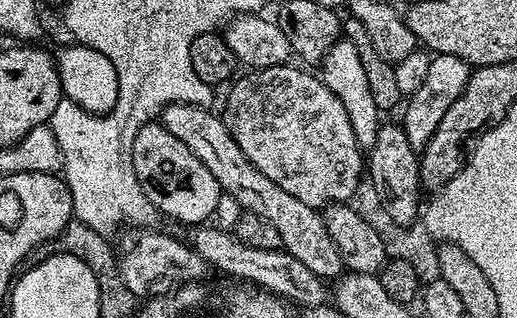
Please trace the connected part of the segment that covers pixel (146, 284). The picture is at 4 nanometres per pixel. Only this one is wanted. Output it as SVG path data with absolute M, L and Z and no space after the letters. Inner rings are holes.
M154 229L139 230L135 239L130 239L123 245L122 251L120 247L118 255L118 272L122 274L124 285L128 285L128 289L135 297L149 296L150 287L158 286L158 289L166 289L171 285L197 283L207 278L205 275L208 264L192 246L182 247L180 240L173 239L162 231L150 230Z

